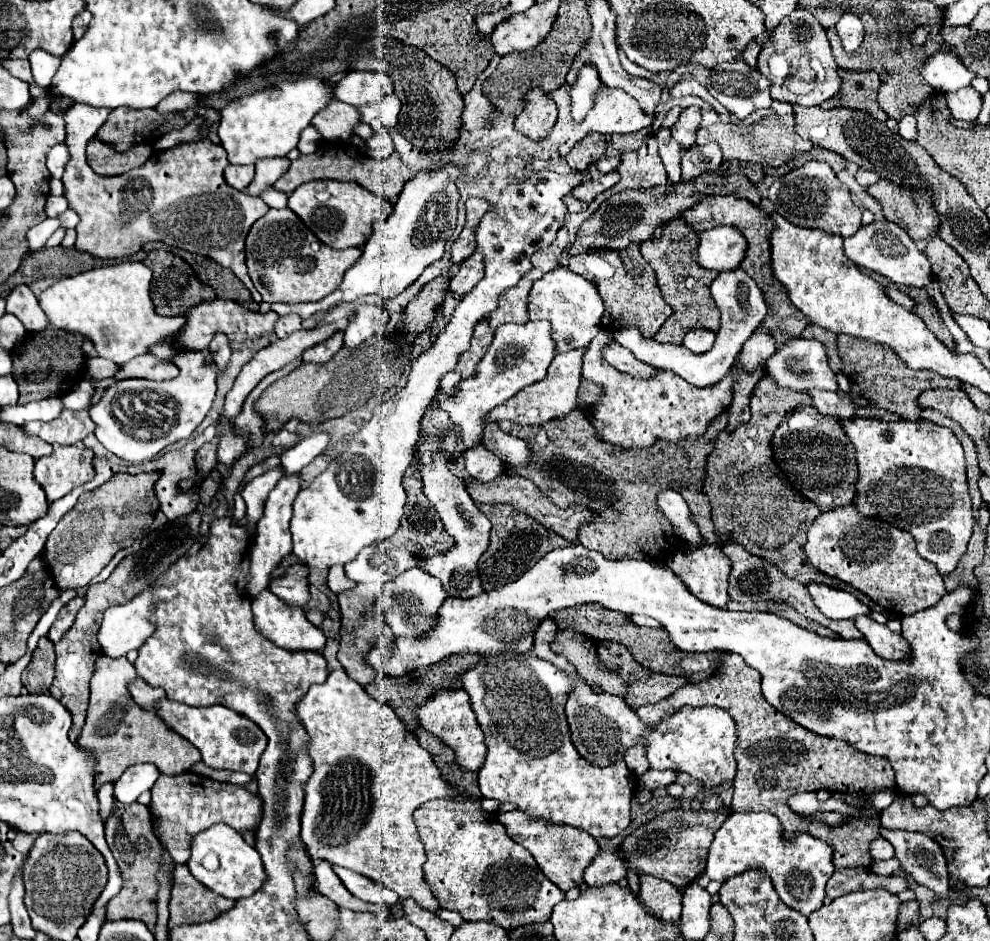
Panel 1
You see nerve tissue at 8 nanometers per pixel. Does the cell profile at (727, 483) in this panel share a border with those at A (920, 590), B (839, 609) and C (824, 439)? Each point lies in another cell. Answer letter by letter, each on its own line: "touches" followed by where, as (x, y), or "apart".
A: touches (807, 555)
B: touches (827, 584)
C: touches (778, 464)

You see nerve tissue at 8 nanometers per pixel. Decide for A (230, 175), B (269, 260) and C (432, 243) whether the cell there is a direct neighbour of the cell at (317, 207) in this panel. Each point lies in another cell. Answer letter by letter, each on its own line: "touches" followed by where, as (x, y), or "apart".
A: apart
B: touches (315, 234)
C: touches (379, 221)

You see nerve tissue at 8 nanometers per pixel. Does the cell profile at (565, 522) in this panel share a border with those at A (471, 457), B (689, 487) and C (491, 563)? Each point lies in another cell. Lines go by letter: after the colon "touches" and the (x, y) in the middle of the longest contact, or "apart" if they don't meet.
A: touches (489, 481)
B: touches (557, 503)
C: touches (529, 516)

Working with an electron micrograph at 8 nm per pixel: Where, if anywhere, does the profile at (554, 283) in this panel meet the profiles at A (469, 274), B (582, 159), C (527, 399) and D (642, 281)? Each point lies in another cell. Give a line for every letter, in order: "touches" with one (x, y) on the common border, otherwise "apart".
A: apart
B: apart
C: touches (573, 349)
D: touches (597, 291)

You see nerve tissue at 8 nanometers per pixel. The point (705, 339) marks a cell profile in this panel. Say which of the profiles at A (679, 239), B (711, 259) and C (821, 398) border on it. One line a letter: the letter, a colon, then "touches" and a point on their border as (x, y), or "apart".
A: touches (696, 328)
B: apart
C: apart

